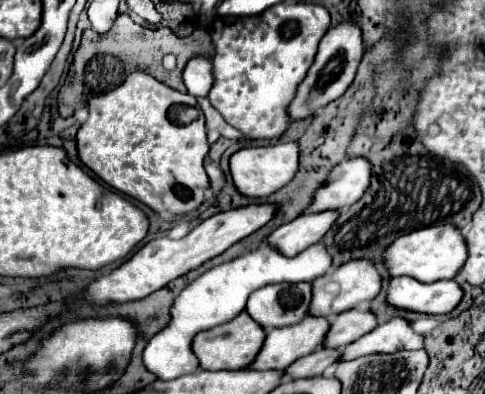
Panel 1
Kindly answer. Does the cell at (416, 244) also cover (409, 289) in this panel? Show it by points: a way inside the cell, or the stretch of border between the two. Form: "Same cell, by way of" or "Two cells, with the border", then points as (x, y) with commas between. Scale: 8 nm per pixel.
Two cells, with the border (391, 278), (410, 276), (423, 284), (432, 284), (439, 280), (452, 280), (456, 278)

